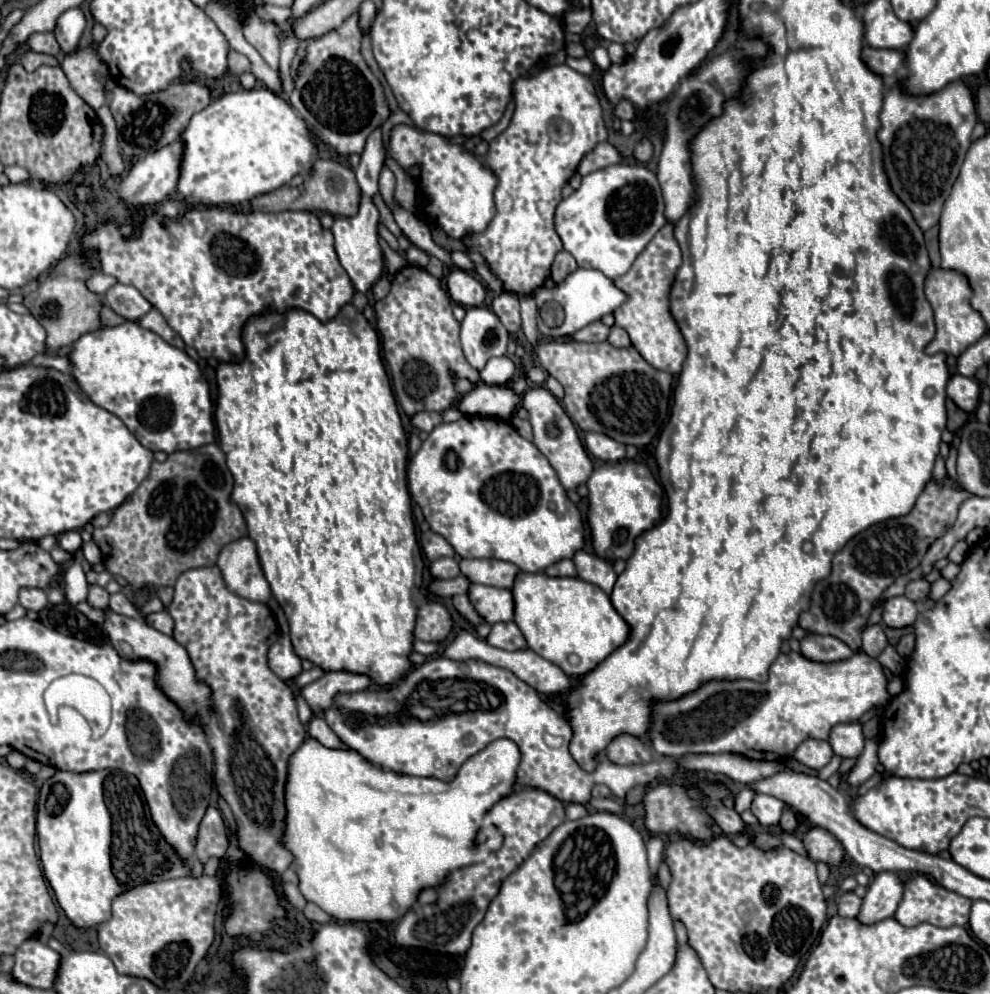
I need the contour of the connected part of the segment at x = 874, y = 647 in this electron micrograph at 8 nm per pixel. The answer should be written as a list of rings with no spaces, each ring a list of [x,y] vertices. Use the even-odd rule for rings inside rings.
[[[871,625],[863,631],[863,653],[869,657],[877,657],[887,647],[887,637],[881,629],[881,625]]]

